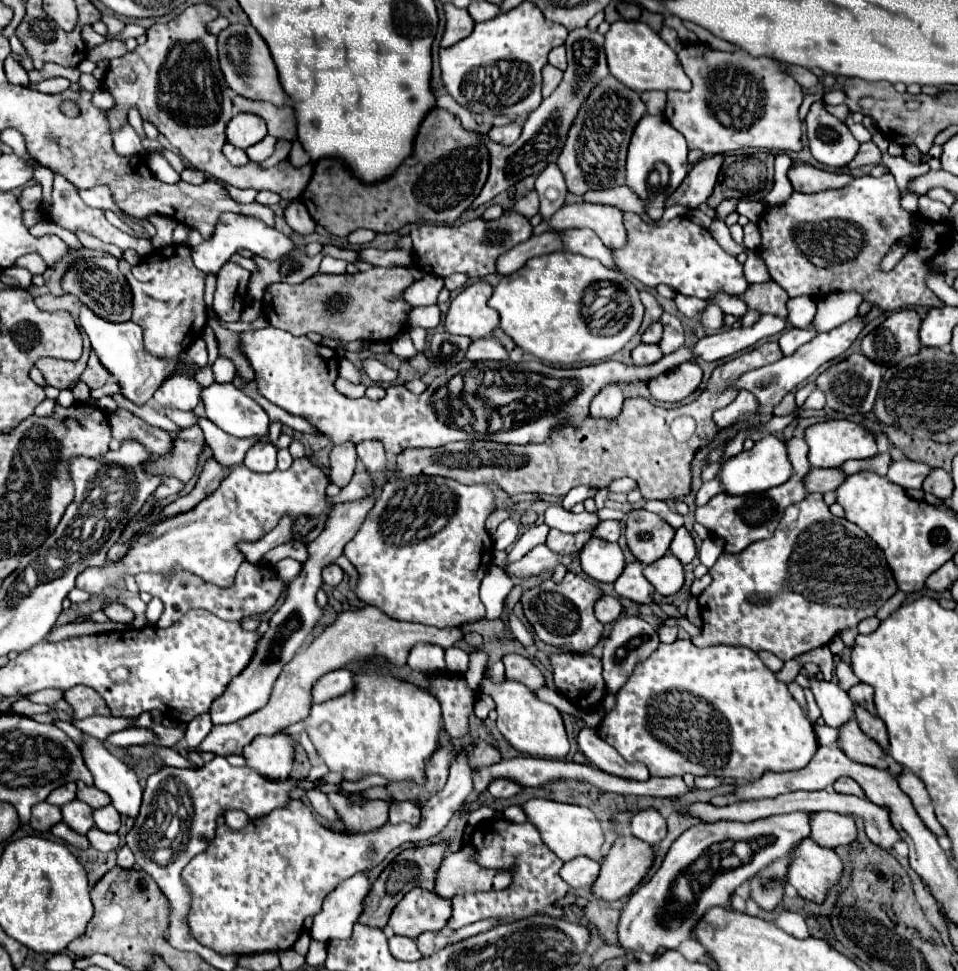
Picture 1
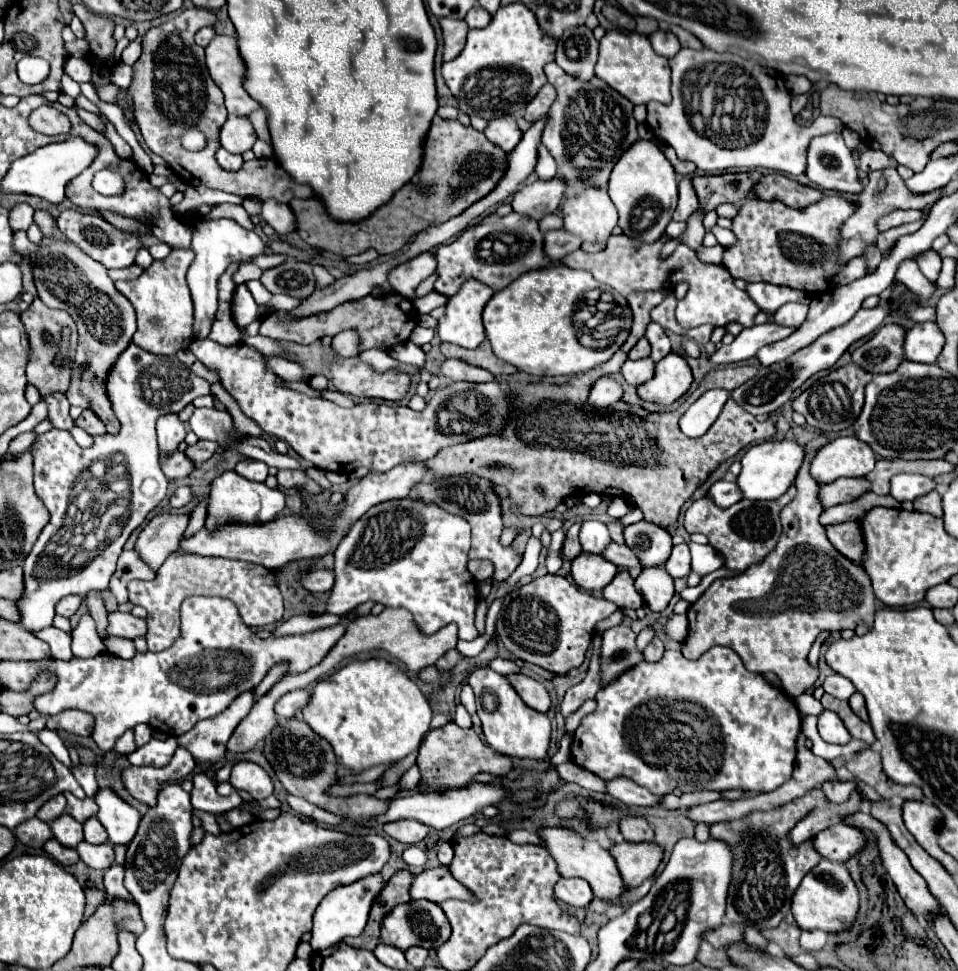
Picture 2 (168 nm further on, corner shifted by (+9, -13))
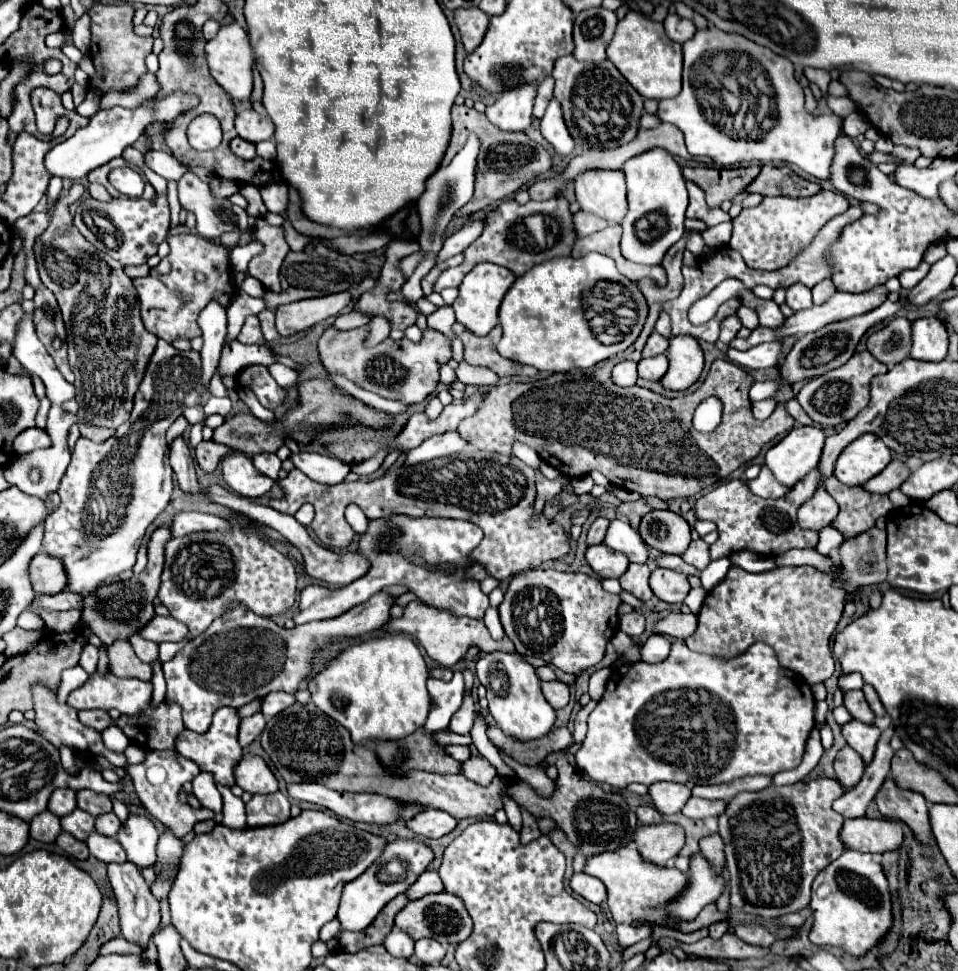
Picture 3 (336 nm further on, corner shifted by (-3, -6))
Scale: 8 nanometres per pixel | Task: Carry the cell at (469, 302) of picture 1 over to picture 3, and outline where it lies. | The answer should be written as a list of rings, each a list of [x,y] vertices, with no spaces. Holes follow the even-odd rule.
[[[478,263],[460,283],[460,295],[452,303],[452,309],[456,313],[456,321],[466,325],[476,335],[488,335],[492,327],[498,325],[498,307],[502,303],[502,297],[514,283],[516,275],[508,271],[506,267],[500,267],[496,263]]]

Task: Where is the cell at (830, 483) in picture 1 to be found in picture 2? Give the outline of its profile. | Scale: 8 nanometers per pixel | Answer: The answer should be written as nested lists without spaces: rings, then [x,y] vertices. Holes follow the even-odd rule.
[[[838,478],[836,482],[820,486],[820,504],[830,508],[842,502],[852,502],[866,490],[870,490],[870,484],[864,478]]]

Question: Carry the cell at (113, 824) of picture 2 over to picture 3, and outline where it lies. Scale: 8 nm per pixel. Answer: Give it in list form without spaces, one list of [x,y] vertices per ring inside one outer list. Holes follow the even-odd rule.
[[[130,815],[118,833],[118,841],[126,851],[126,859],[138,869],[154,867],[158,831],[152,819]]]

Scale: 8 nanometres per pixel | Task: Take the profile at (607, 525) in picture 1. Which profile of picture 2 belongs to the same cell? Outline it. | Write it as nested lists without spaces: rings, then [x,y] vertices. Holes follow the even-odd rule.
[[[610,542],[606,548],[604,548],[604,554],[602,554],[606,560],[614,562],[616,566],[624,566],[624,568],[634,568],[634,566],[640,566],[638,558],[634,556],[634,552],[628,548],[628,546],[620,546],[616,542]]]

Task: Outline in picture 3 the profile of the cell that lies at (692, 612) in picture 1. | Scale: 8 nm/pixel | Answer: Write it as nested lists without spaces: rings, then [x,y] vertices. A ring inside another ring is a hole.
[[[650,635],[648,641],[640,649],[640,661],[644,663],[660,663],[670,653],[670,641],[662,635]]]

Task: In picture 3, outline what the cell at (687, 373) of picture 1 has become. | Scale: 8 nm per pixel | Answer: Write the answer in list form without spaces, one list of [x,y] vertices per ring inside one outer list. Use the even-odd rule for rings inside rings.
[[[680,335],[670,339],[668,361],[670,367],[662,377],[662,385],[670,391],[688,389],[692,383],[698,381],[704,367],[702,349],[692,335]]]

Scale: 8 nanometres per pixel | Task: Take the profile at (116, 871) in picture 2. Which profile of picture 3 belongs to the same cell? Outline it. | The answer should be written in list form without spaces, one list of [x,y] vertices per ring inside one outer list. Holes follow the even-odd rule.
[[[110,863],[108,865],[108,879],[114,891],[114,897],[118,901],[118,909],[120,909],[120,925],[122,925],[122,935],[128,941],[136,941],[140,945],[148,945],[150,935],[158,929],[160,925],[160,905],[156,901],[156,897],[150,893],[144,877],[140,875],[138,867],[134,867],[132,863]]]

